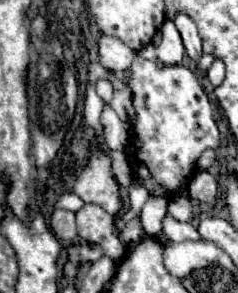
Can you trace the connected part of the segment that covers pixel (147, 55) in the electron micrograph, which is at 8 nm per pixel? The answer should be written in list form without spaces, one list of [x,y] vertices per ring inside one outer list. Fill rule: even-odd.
[[[167,20],[163,24],[163,42],[155,48],[142,48],[137,54],[145,59],[159,60],[165,66],[181,64],[185,48],[183,48],[183,42],[181,42],[181,36],[179,36],[175,24],[171,20]]]

